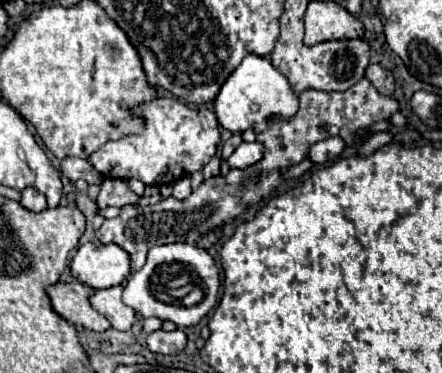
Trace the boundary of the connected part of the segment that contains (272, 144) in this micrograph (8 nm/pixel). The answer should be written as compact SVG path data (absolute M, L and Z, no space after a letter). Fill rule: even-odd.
M366 77L342 93L306 89L300 93L300 109L292 119L272 119L270 127L264 133L256 135L256 141L264 145L264 157L258 163L250 165L248 169L230 169L226 175L208 177L198 189L192 191L190 197L182 201L168 197L148 207L126 205L122 207L122 213L118 217L106 219L102 223L102 227L96 231L96 237L102 243L120 245L130 255L130 269L132 273L136 273L142 269L150 247L176 241L196 243L208 231L232 223L246 211L246 207L250 207L252 203L256 205L262 197L268 197L268 187L270 193L274 193L282 185L284 171L288 171L290 165L304 161L314 143L328 137L340 137L348 147L356 145L362 141L362 137L358 137L360 129L368 129L376 121L390 119L399 107L395 99L383 96L374 89L374 85ZM310 139L312 143L304 143Z

